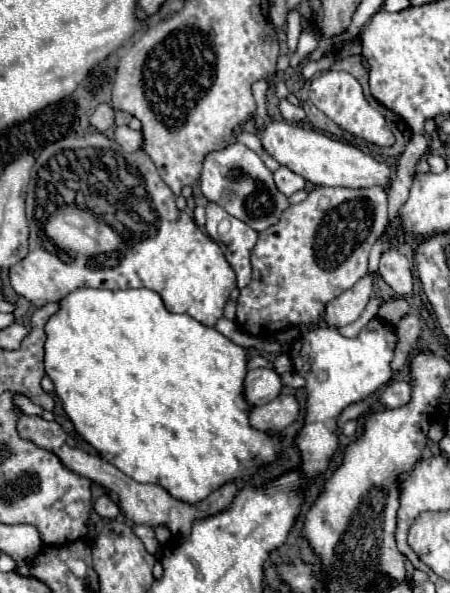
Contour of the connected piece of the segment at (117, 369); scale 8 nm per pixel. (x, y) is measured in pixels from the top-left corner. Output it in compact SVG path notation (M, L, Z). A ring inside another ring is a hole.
M80 288L64 296L56 314L52 314L44 326L46 342L44 342L44 366L48 378L54 382L54 392L62 402L64 412L74 422L76 432L92 446L96 452L108 460L110 464L118 466L120 472L128 474L136 482L150 482L160 484L166 488L174 498L184 500L188 504L196 504L204 500L212 490L220 488L222 484L238 478L250 478L260 464L270 464L278 450L280 440L266 432L258 432L248 422L250 406L242 396L242 376L246 376L246 350L236 346L226 336L222 336L216 328L208 328L186 314L172 314L164 308L160 294L148 288L140 290L94 290L94 288Z

